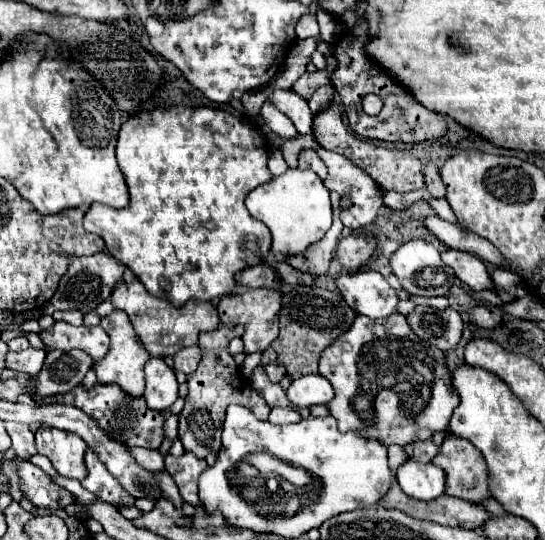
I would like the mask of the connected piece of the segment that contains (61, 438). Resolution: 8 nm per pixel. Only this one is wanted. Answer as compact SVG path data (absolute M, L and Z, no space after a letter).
M41 426L35 432L35 444L37 452L47 456L61 476L75 480L85 478L83 454L87 450L87 444L81 440L81 436L57 430L53 426Z

